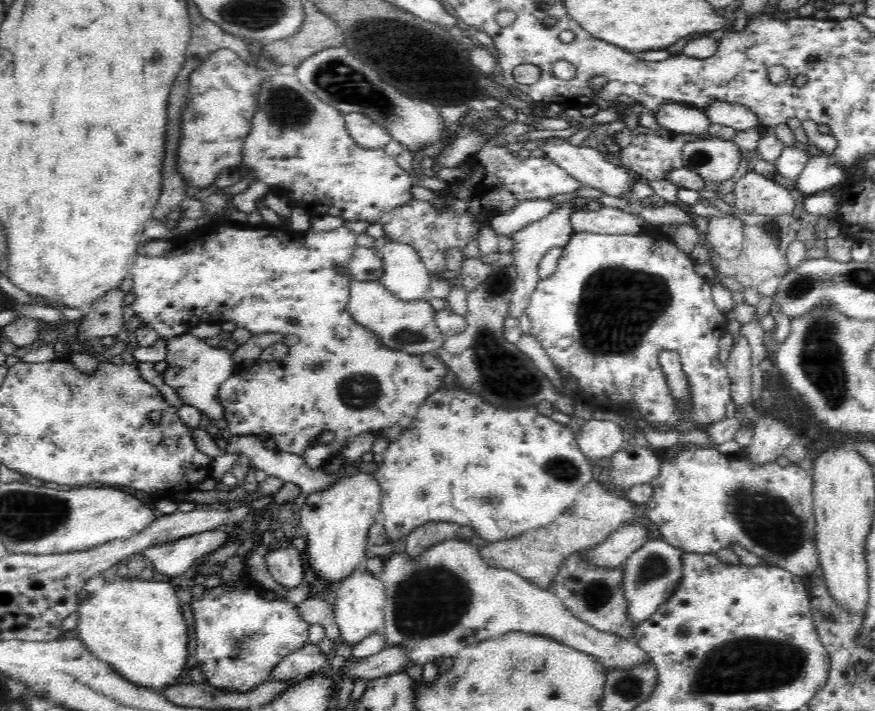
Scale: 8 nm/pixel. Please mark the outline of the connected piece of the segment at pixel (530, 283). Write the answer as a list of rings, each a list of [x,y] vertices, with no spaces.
[[[565,202],[558,205],[561,205],[561,207],[555,213],[550,213],[543,219],[530,223],[510,235],[515,243],[515,250],[511,254],[513,256],[513,263],[516,265],[517,277],[515,278],[513,296],[508,308],[508,316],[523,322],[525,322],[524,315],[526,306],[530,302],[530,295],[541,281],[537,271],[540,260],[548,252],[548,249],[554,248],[554,246],[563,247],[570,240],[574,232],[576,232],[571,223],[572,210],[576,207],[576,203]]]

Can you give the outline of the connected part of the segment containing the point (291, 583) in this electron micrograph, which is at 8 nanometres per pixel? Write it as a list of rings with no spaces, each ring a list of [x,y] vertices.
[[[294,546],[266,552],[266,567],[280,586],[293,589],[304,580],[304,564]]]

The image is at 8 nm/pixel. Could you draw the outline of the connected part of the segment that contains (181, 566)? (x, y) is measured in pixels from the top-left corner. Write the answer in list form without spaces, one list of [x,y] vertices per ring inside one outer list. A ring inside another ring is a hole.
[[[218,530],[200,532],[168,544],[156,545],[142,550],[142,555],[153,564],[156,572],[166,576],[178,576],[191,572],[192,564],[220,547],[231,543],[228,534]]]

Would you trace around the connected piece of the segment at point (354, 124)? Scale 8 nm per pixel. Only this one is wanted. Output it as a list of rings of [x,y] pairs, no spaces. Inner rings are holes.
[[[346,113],[344,121],[346,121],[346,127],[348,127],[350,135],[354,137],[354,141],[364,148],[384,148],[386,144],[392,142],[390,131],[368,118],[366,114]]]

